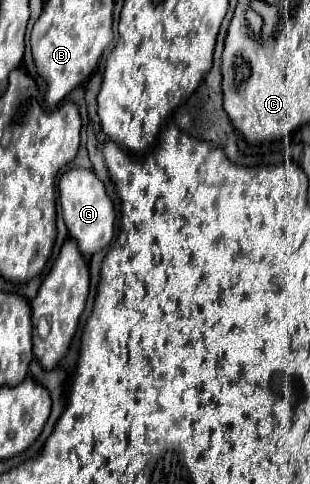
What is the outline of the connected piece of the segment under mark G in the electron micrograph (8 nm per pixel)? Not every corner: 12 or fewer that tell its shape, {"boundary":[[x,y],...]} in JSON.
{"boundary":[[90,169],[58,181],[64,223],[84,257],[114,237],[114,203]]}

